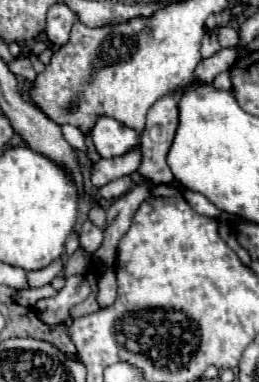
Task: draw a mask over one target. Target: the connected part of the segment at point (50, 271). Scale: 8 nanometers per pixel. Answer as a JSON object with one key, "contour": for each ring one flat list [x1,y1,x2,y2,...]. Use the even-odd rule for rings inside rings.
{"contour":[[55,260,55,262,51,262,51,266,45,266,43,270,29,272,27,278,29,278,31,286,41,288,41,286,45,286,45,284,51,284,51,280,53,280,55,276,59,276,61,270,63,270,63,262,61,262,61,260]]}

